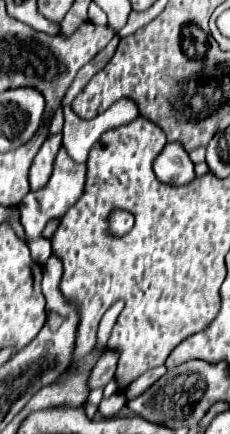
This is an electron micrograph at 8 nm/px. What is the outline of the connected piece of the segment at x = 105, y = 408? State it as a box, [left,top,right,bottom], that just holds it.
[98,392,127,417]

